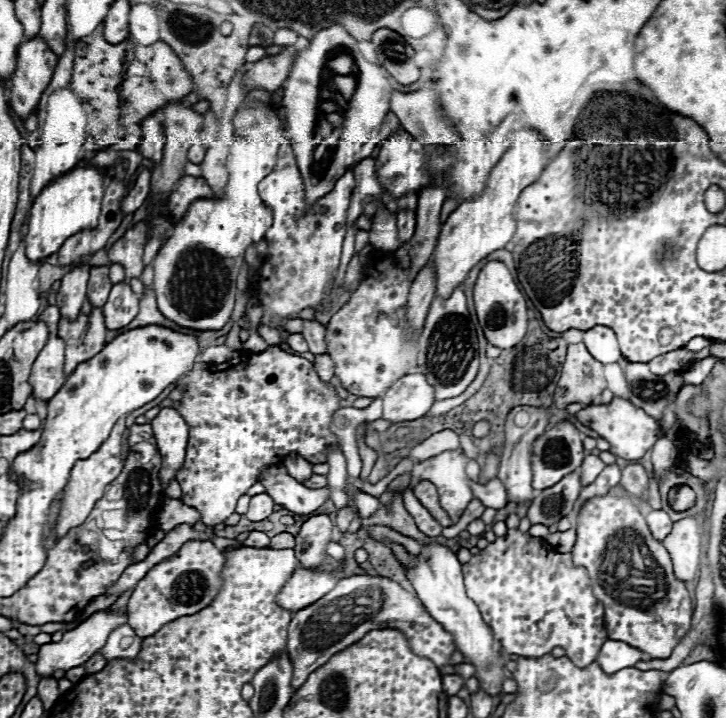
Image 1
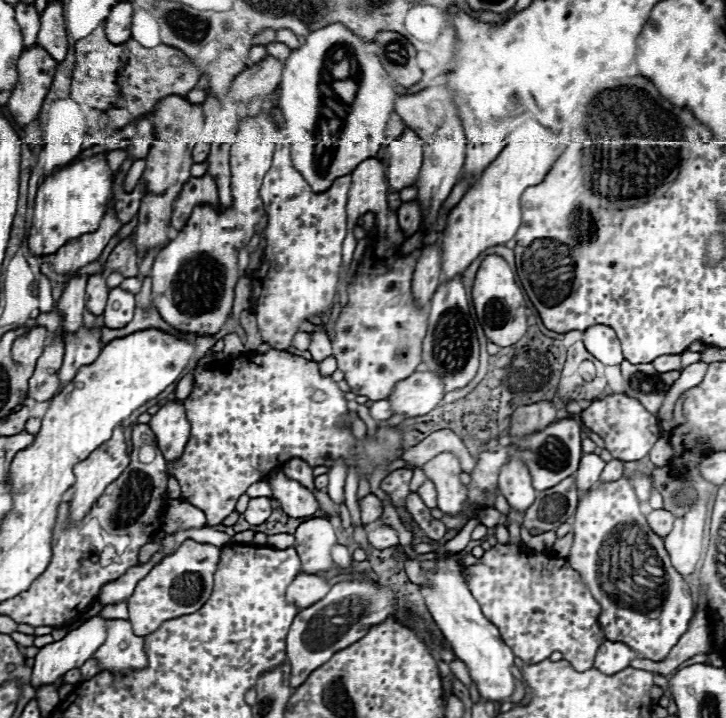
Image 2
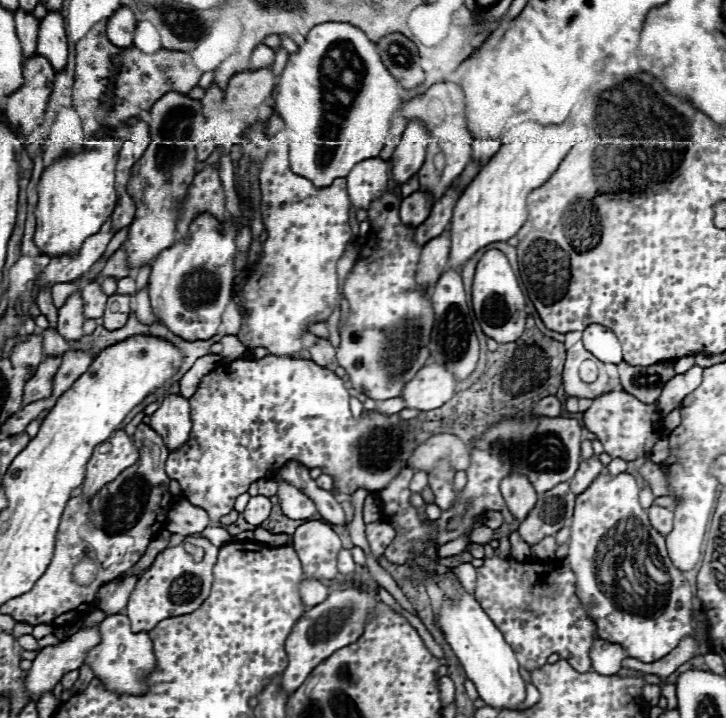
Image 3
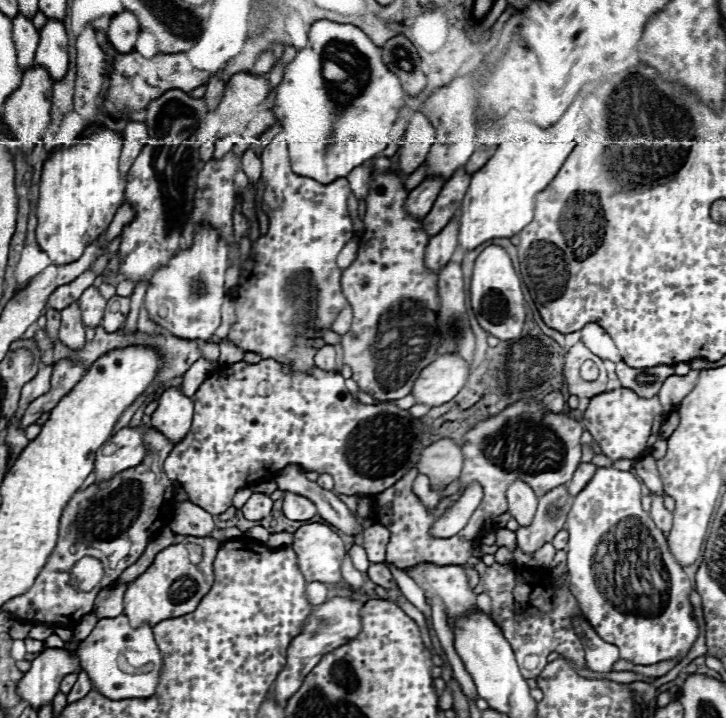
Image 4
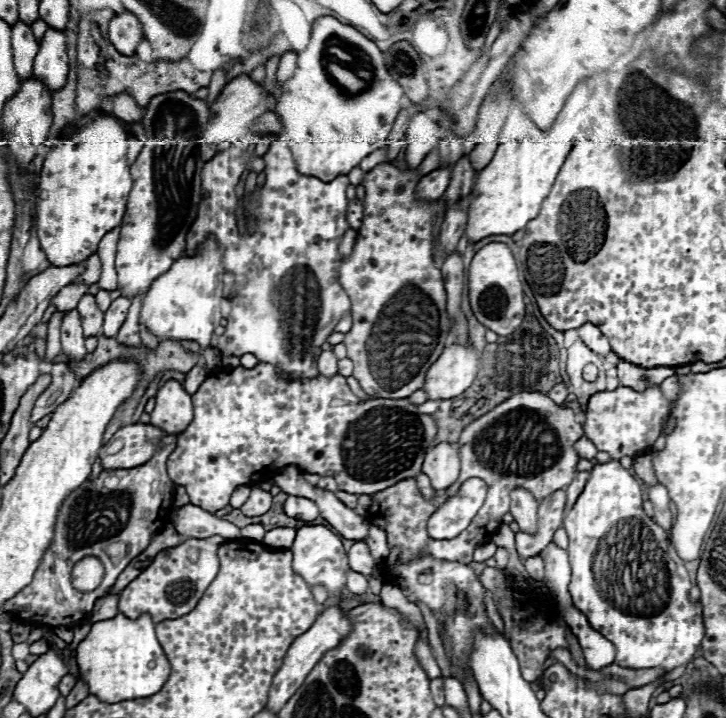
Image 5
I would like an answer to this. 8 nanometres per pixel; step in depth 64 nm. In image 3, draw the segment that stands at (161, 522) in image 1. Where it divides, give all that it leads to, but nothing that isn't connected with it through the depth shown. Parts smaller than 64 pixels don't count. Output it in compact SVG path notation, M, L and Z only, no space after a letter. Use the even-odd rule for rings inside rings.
M176 500L172 510L168 512L166 530L170 534L190 536L190 534L202 532L208 524L212 524L212 522L210 522L208 514L202 508L192 506L188 500Z

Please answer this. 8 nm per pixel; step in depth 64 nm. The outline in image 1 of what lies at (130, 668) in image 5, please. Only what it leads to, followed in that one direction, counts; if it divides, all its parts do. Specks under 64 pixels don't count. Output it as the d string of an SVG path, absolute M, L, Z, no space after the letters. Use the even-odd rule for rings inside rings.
M122 624L110 634L106 646L100 652L108 660L112 660L112 658L130 658L130 660L134 660L140 652L140 642L142 642L142 638L138 638L128 624Z

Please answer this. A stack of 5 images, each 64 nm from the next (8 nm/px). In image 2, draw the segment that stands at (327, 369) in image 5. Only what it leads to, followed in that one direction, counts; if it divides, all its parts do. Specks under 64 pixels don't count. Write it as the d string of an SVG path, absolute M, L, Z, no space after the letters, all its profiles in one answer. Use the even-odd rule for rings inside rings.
M314 330L310 332L310 348L308 352L312 354L314 362L322 362L324 358L332 356L332 346L330 346L330 338L324 330Z

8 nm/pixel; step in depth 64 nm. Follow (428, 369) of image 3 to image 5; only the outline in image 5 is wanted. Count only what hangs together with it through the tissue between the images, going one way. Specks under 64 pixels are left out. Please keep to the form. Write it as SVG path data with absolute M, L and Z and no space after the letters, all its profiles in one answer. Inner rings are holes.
M472 344L444 348L424 378L422 390L428 394L428 400L450 400L462 394L474 382L480 358Z

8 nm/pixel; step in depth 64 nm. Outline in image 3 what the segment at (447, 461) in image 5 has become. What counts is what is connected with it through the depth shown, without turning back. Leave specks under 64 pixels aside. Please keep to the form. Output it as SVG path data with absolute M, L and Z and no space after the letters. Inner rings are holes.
M454 434L430 436L412 452L408 466L414 470L430 472L440 458L450 460L452 468L456 470L466 470L470 466L470 452L460 438L454 438Z

